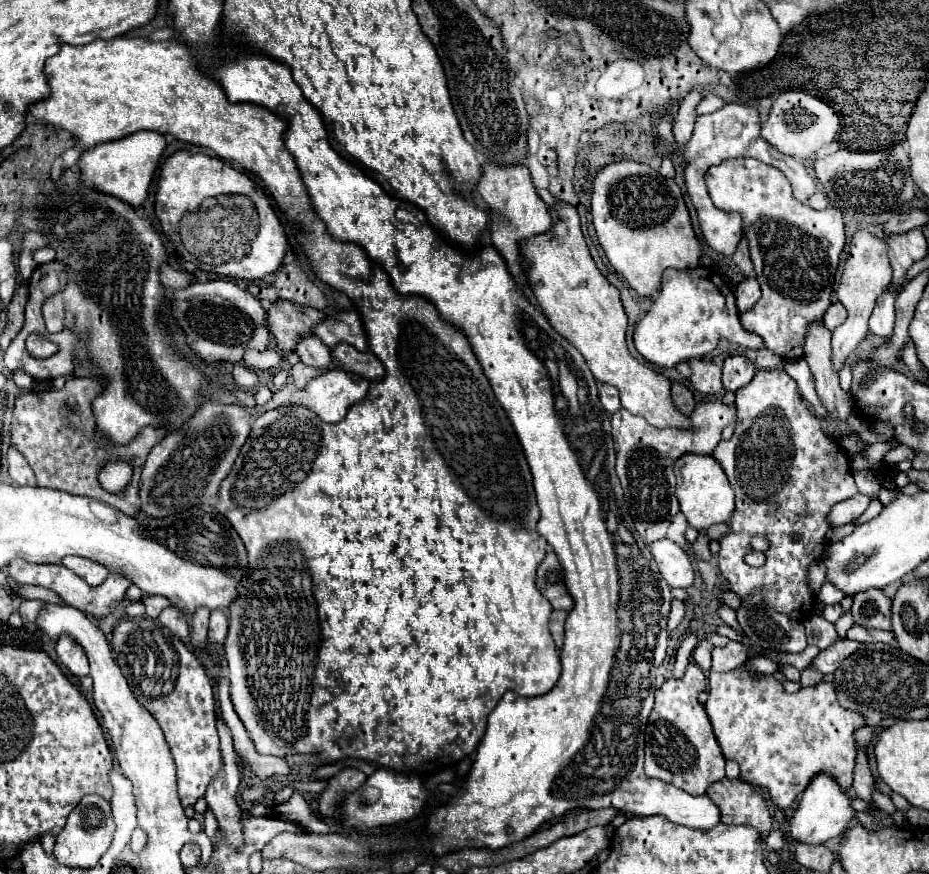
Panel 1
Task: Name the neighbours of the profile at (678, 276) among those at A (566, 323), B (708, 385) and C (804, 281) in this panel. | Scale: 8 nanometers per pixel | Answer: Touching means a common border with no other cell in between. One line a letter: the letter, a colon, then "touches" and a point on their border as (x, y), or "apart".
A: touches (652, 365)
B: touches (694, 357)
C: touches (750, 331)

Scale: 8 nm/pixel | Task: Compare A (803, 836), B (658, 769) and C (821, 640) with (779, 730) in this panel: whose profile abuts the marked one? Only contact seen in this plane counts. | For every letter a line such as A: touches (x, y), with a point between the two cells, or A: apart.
A: touches (829, 777)
B: touches (713, 732)
C: apart

